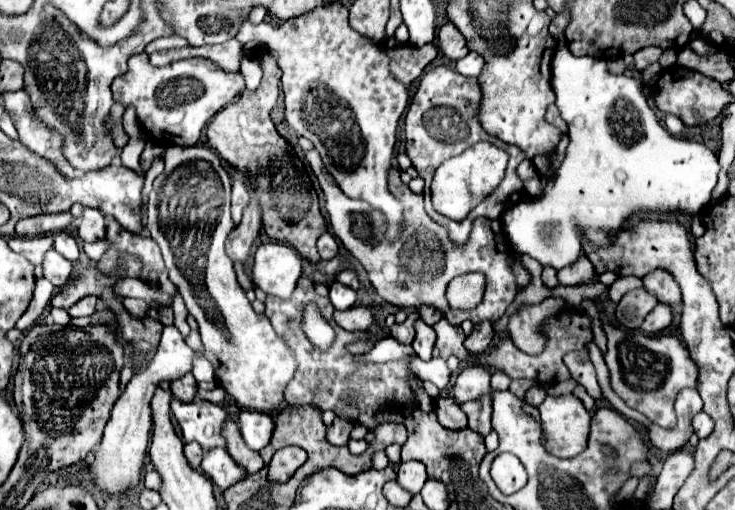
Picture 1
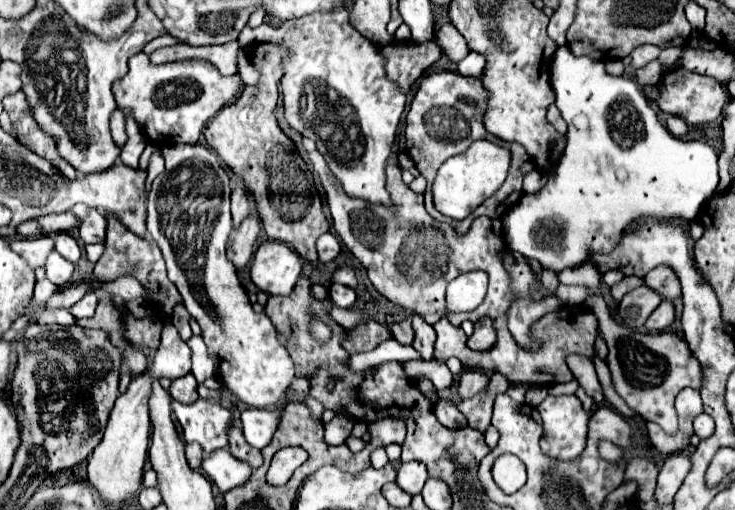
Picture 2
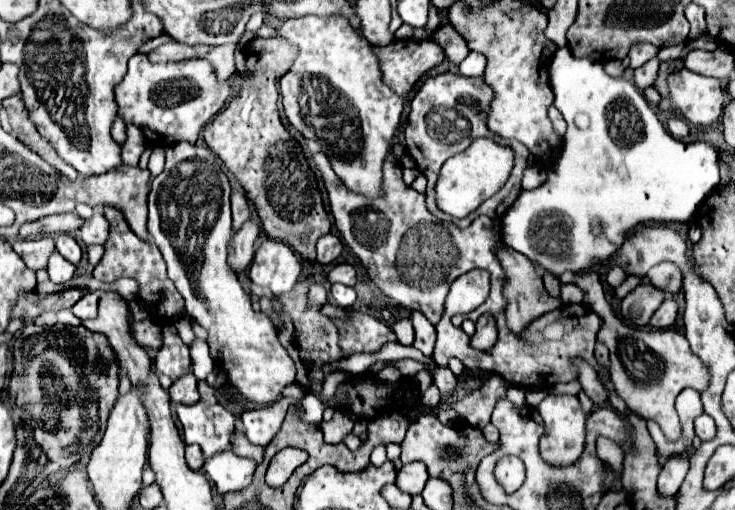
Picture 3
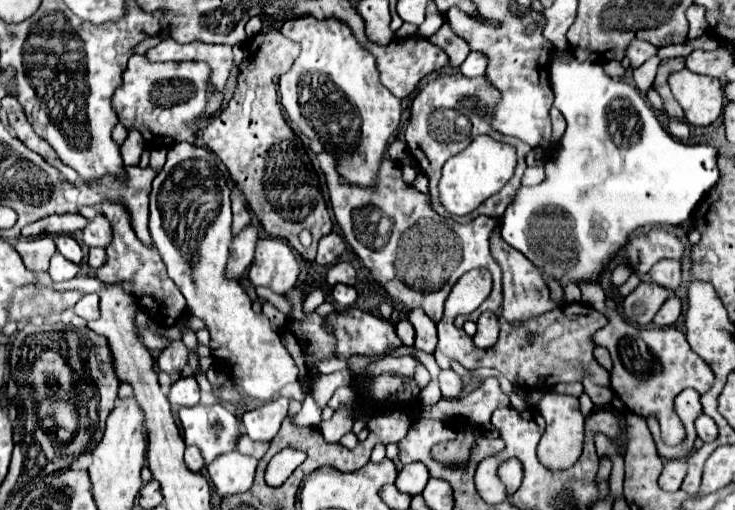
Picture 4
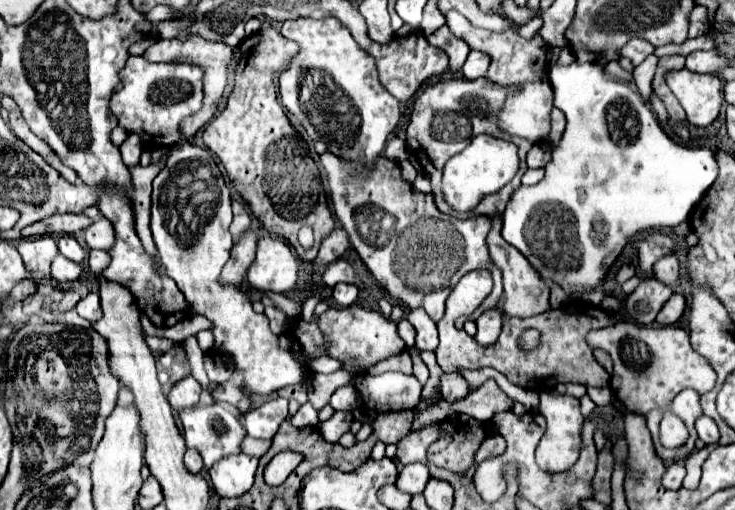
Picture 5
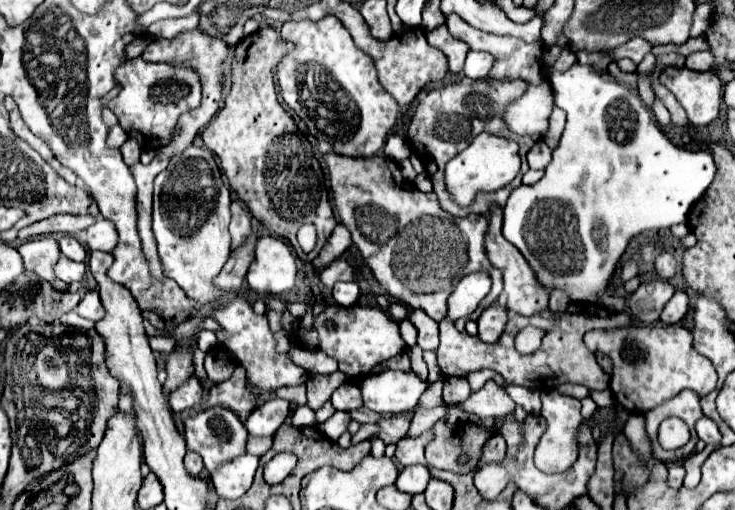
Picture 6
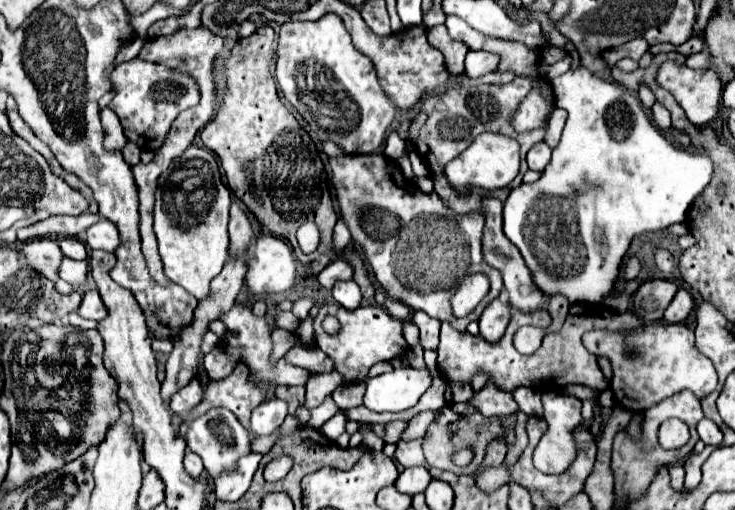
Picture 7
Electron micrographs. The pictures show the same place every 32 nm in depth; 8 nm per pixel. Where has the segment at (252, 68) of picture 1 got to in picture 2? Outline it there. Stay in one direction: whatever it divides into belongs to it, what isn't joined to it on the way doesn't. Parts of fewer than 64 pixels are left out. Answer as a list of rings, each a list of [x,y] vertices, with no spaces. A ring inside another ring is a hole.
[[[240,54],[240,60],[238,60],[238,74],[246,82],[246,86],[256,86],[260,80],[258,68],[252,62],[248,62],[248,58],[244,54]]]

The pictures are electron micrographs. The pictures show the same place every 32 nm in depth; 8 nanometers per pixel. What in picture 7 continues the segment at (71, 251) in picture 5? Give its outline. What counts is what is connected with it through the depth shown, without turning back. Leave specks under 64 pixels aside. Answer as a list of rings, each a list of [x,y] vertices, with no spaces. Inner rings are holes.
[[[64,236],[60,238],[60,248],[64,252],[66,258],[72,258],[72,260],[86,260],[86,246],[82,242],[78,242],[74,236]]]

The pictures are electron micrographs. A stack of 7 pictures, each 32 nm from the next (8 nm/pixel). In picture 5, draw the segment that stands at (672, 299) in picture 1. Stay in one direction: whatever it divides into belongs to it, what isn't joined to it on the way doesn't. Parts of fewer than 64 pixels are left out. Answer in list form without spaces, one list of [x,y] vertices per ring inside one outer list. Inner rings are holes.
[[[660,258],[654,268],[652,268],[652,276],[654,280],[660,280],[662,284],[668,284],[670,288],[676,288],[678,286],[678,280],[680,280],[680,264],[676,258]]]

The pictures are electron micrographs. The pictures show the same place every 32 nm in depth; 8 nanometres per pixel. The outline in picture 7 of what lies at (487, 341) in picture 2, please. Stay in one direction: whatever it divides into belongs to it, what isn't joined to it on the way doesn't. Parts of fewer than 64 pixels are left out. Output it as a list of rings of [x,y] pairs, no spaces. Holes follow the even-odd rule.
[[[496,298],[480,316],[478,324],[480,324],[480,336],[488,342],[496,342],[504,336],[504,330],[508,326],[510,320],[510,306]]]

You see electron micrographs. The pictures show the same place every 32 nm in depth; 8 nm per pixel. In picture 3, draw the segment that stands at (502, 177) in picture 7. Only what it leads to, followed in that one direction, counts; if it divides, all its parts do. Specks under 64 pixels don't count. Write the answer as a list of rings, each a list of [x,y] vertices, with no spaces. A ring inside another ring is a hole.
[[[476,138],[466,148],[466,152],[448,158],[440,168],[440,176],[436,182],[438,208],[452,218],[466,218],[470,212],[476,210],[476,204],[482,204],[504,186],[504,180],[508,180],[512,166],[514,152],[510,148],[500,146],[490,138]]]

